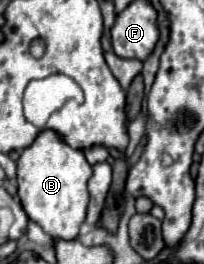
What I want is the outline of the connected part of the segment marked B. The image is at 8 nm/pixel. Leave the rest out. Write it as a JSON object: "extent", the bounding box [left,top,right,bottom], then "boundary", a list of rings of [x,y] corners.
{"extent":[18,131,92,239],"boundary":[[[40,131],[36,141],[22,151],[18,163],[18,197],[22,201],[22,207],[26,211],[26,215],[36,221],[48,235],[52,235],[54,239],[76,239],[80,225],[86,219],[86,207],[88,207],[88,189],[86,183],[92,177],[92,167],[86,161],[84,153],[80,149],[72,149],[70,145],[66,145],[62,139],[58,139],[58,135],[54,131]]]}

